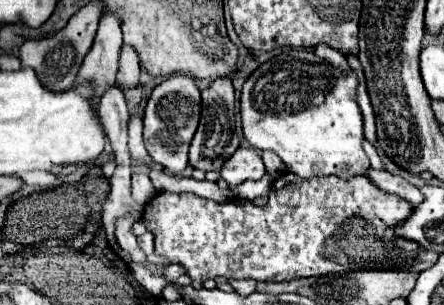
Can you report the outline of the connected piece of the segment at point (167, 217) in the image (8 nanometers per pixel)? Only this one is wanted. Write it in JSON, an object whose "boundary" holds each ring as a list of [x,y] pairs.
{"boundary":[[[285,172],[273,180],[269,200],[263,206],[255,206],[253,202],[237,198],[219,204],[195,194],[159,192],[145,206],[143,222],[155,236],[155,254],[167,256],[173,264],[181,264],[191,280],[205,282],[209,278],[225,276],[237,280],[253,278],[257,282],[283,282],[363,268],[387,270],[411,264],[421,246],[415,246],[411,240],[395,238],[395,226],[405,222],[411,216],[411,210],[413,206],[409,202],[379,192],[379,188],[365,176],[353,176],[349,180],[339,176],[299,178],[291,172]]]}

